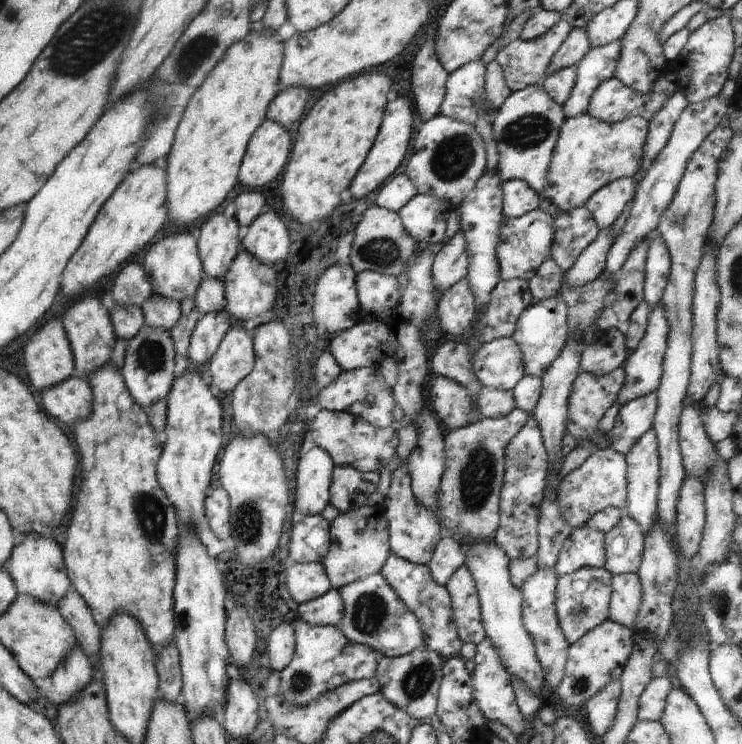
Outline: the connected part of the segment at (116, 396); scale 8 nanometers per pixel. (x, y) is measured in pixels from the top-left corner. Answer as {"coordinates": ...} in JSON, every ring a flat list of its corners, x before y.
{"coordinates":[[112,360,106,362,104,366,96,368,94,372,90,372,86,376,86,380,90,385,94,400,92,400,92,418,74,424,74,440,76,440,78,452,80,452,80,480,78,480,80,494,76,496,78,506,76,506,76,510,72,514,72,522,68,526,68,540,66,540,66,546,63,546,67,575,70,578,70,582,74,584,76,592,82,596,84,602,93,613,94,620,100,628,108,626,108,622,112,620,114,614,124,612,124,614,130,614,132,618,136,618,140,622,140,626,142,626,142,630,144,630,144,634,146,634,152,646,168,646,170,642,174,641,175,634,174,592,172,590,174,590,174,584,176,584,176,538,178,538,180,522,178,521,177,511,170,504,166,492,160,488,156,476,157,462,160,460,163,452,163,437,160,437,158,432,154,432,154,428,152,428,145,410,142,406,138,406,134,402,134,398,130,396,121,369]]}

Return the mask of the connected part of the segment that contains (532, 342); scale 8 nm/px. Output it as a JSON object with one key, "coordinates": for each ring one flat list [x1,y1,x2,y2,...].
{"coordinates":[[559,292,552,298,534,302,528,306,518,317,516,330,511,336,514,342,520,346,522,352,522,364,524,374,542,378,550,364,560,356,560,352,566,346,568,340,568,305]]}

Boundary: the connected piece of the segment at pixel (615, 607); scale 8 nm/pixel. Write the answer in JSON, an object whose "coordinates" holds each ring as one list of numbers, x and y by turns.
{"coordinates":[[634,573,612,576,611,587,609,619,632,631,642,604,640,578]]}

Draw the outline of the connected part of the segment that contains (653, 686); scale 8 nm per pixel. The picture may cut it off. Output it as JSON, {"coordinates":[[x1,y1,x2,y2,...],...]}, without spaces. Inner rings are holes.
{"coordinates":[[652,677,639,700,637,717,642,721,659,721,673,684,668,677]]}

